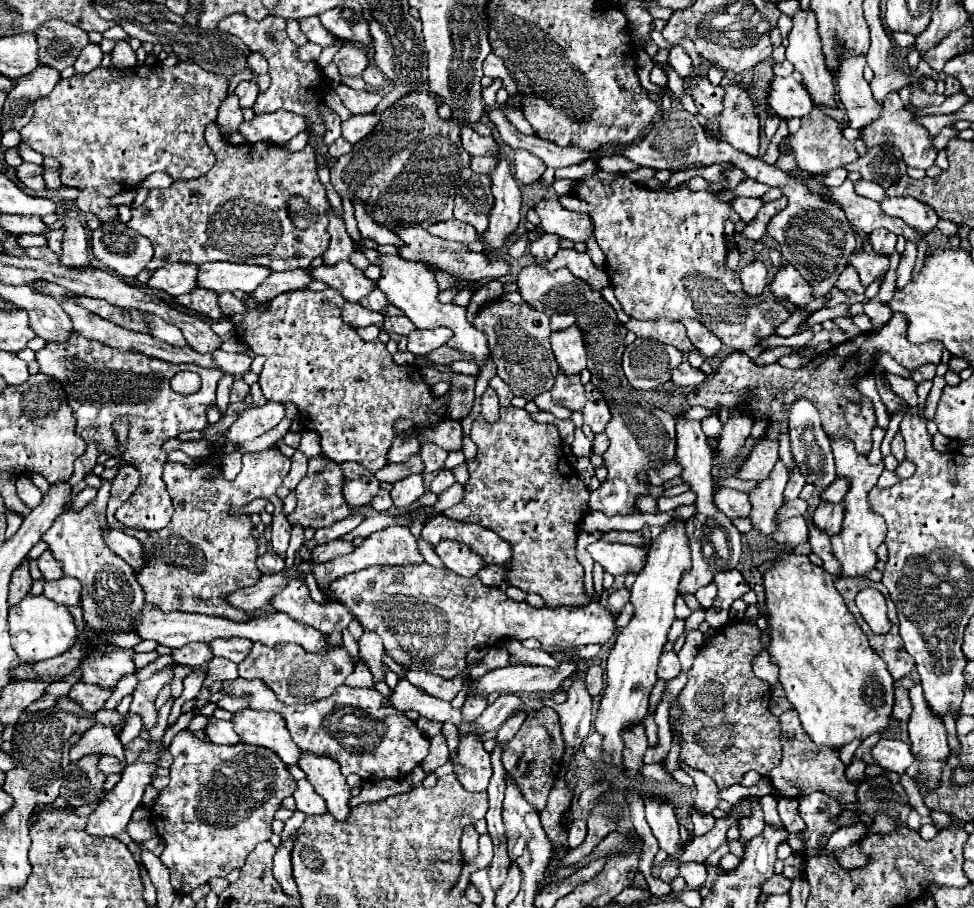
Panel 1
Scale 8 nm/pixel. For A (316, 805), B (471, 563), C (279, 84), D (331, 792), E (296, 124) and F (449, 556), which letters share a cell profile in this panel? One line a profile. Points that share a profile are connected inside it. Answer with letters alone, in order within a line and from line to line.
A
B F
C
D
E

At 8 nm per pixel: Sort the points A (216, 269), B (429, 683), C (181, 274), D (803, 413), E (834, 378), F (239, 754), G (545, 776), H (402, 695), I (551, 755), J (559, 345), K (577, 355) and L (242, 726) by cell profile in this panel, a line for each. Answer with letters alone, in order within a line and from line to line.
A
B
C
D
E
F
G I
H
J K
L

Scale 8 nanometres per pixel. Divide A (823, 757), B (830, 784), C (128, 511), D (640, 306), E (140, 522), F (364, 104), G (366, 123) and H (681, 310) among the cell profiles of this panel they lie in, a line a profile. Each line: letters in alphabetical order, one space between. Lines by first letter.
A B
C E
D H
F
G

